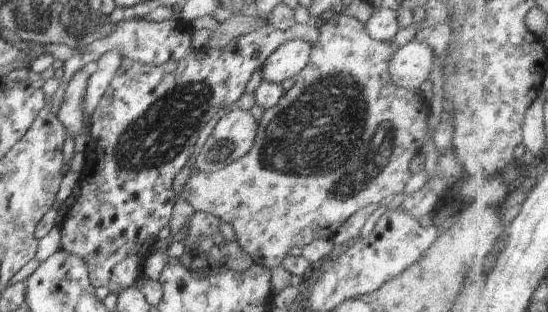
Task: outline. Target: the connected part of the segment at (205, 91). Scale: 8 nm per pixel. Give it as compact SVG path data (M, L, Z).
M313 22L296 23L286 31L265 25L257 31L240 35L220 50L187 52L180 60L169 59L158 66L122 57L115 77L99 100L97 109L90 115L91 138L83 151L85 161L78 179L81 194L59 225L62 249L86 263L88 278L94 288L107 287L119 295L138 281L144 260L154 251L159 231L169 225L177 200L173 178L188 165L199 132L217 111L235 107L253 72L262 67L263 61L277 46L292 39L304 39L313 46L318 40L318 29Z

